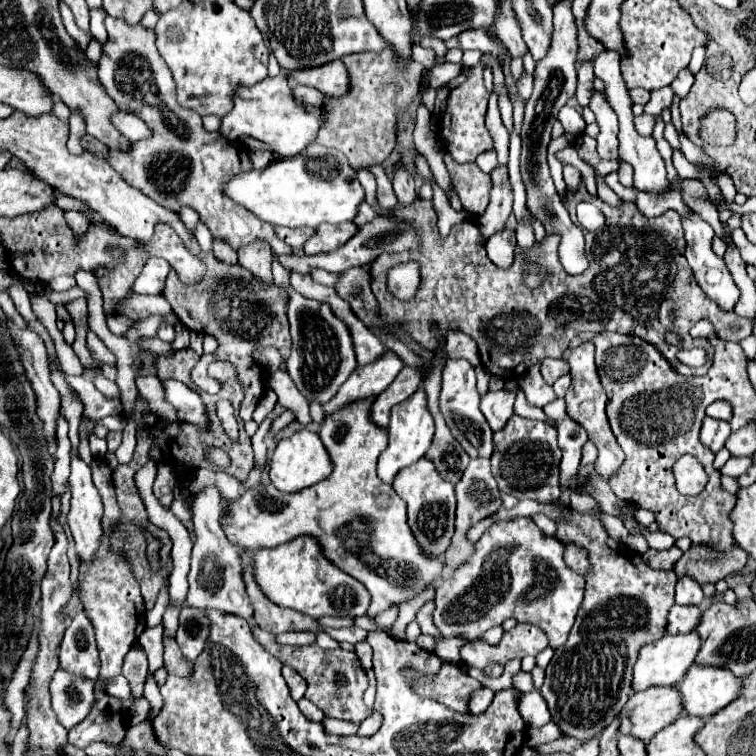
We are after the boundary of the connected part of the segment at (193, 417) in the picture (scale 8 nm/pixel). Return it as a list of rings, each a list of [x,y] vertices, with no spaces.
[[[165,380],[163,388],[165,388],[165,400],[177,408],[181,422],[195,424],[199,430],[209,428],[207,408],[197,392],[193,392],[191,388],[187,388],[177,380]]]

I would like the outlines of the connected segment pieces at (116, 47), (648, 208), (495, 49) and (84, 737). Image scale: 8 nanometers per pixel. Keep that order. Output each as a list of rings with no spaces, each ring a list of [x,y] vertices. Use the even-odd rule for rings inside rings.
[[[111,16],[105,18],[105,28],[109,32],[109,40],[103,46],[99,62],[99,82],[121,110],[139,116],[151,130],[149,138],[133,142],[125,152],[109,150],[107,162],[111,168],[115,168],[131,186],[143,190],[143,194],[159,202],[159,206],[167,206],[167,210],[173,210],[175,214],[179,214],[183,206],[197,210],[211,236],[227,242],[233,250],[255,240],[265,240],[275,254],[291,254],[293,248],[275,236],[271,224],[261,222],[255,214],[223,194],[223,182],[253,168],[249,154],[241,160],[239,150],[231,146],[223,134],[207,132],[199,114],[179,106],[173,74],[155,46],[155,32],[139,24],[129,26]]]
[[[673,188],[669,190],[669,194],[663,194],[663,196],[651,196],[645,192],[637,192],[637,208],[647,218],[661,216],[669,208],[679,212],[679,216],[685,216],[685,212],[689,212],[687,204],[681,200],[681,194]]]
[[[463,30],[463,34],[459,34],[457,38],[459,38],[459,44],[461,44],[461,50],[475,48],[475,50],[481,50],[481,52],[491,52],[499,62],[503,58],[503,48],[497,46],[495,40],[491,38],[491,34],[485,32],[485,30]]]
[[[107,692],[97,694],[97,704],[89,716],[69,732],[69,742],[77,748],[87,748],[93,742],[119,744],[127,730],[127,714],[135,698],[119,702]]]

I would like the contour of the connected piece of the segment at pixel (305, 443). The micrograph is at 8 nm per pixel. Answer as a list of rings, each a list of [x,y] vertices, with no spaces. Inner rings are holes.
[[[299,430],[291,438],[283,438],[271,458],[271,468],[269,468],[269,478],[273,486],[281,492],[299,492],[303,488],[309,488],[321,480],[325,480],[331,474],[333,466],[329,460],[329,454],[319,438],[319,434],[311,430]]]

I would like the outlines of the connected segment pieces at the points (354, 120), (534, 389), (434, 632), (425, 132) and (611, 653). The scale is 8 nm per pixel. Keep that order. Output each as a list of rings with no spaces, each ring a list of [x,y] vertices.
[[[391,50],[347,54],[347,58],[341,60],[347,66],[351,86],[343,98],[325,96],[323,110],[327,114],[327,122],[321,126],[315,144],[341,150],[347,156],[353,170],[361,170],[371,164],[381,164],[392,153],[396,144],[397,114],[405,112],[418,94],[424,66],[412,61],[405,68],[399,69],[397,56]]]
[[[535,364],[527,370],[527,374],[519,380],[519,388],[523,388],[529,404],[535,404],[539,408],[543,408],[551,400],[555,400],[553,386],[547,384],[541,376],[541,364]]]
[[[427,602],[427,604],[425,604],[425,608],[417,614],[416,620],[423,634],[433,636],[433,638],[435,638],[435,642],[439,642],[443,636],[439,634],[439,630],[437,630],[437,628],[435,628],[435,624],[433,624],[432,613],[433,602]]]
[[[421,104],[417,108],[417,122],[415,122],[415,130],[413,130],[413,138],[415,138],[415,148],[417,152],[421,152],[423,156],[427,156],[429,160],[429,166],[431,166],[431,172],[437,180],[437,184],[445,190],[447,198],[451,194],[451,178],[447,174],[447,168],[443,164],[443,144],[439,142],[437,134],[433,134],[429,130],[429,118],[431,118],[431,112],[427,110],[425,104]]]
[[[569,504],[567,514],[557,520],[555,536],[583,548],[591,568],[585,574],[585,598],[569,640],[555,650],[541,694],[561,734],[587,742],[599,736],[625,706],[639,650],[665,634],[667,612],[675,604],[677,576],[673,570],[649,568],[631,548],[613,546],[613,538],[597,514],[577,512]]]

